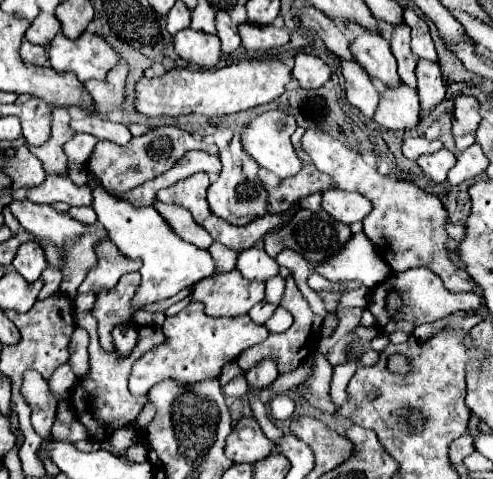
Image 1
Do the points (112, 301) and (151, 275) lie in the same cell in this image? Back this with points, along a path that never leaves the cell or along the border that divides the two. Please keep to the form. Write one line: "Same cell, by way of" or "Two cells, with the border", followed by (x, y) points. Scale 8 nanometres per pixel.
Two cells, with the border (133, 313), (133, 308), (131, 307), (129, 301), (132, 301), (135, 291), (137, 290), (137, 285), (140, 285), (141, 276), (139, 275), (138, 270)

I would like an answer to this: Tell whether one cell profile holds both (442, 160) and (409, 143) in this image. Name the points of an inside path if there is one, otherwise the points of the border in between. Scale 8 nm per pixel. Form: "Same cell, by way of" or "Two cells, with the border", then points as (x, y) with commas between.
Two cells, with the border (416, 161), (420, 156), (436, 153), (443, 147)

